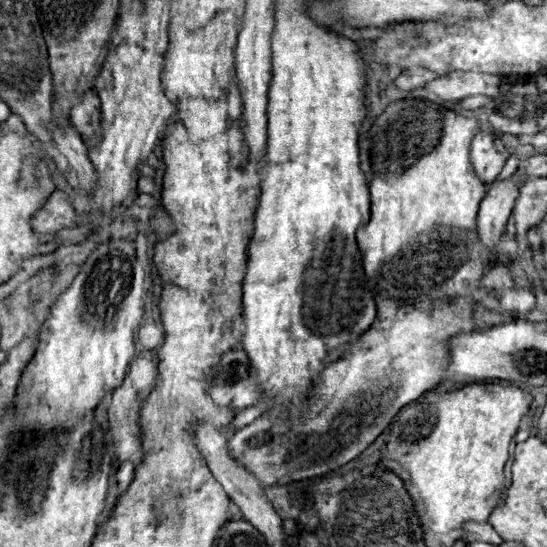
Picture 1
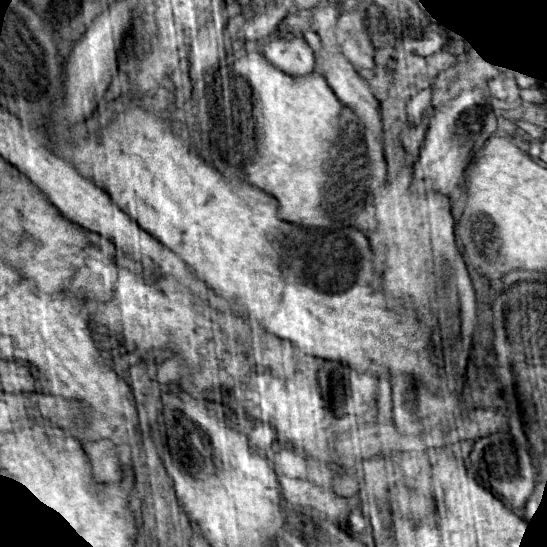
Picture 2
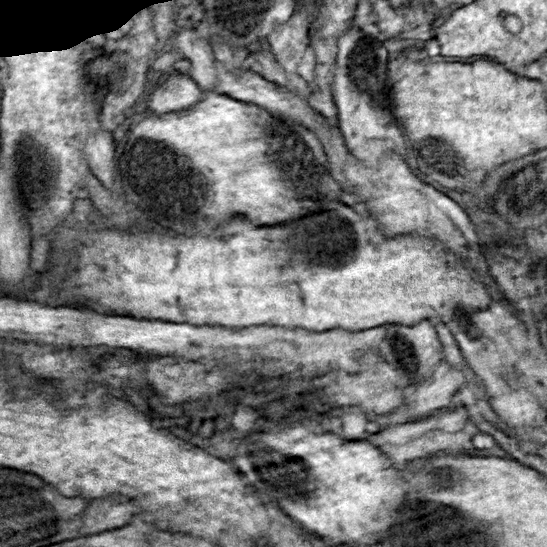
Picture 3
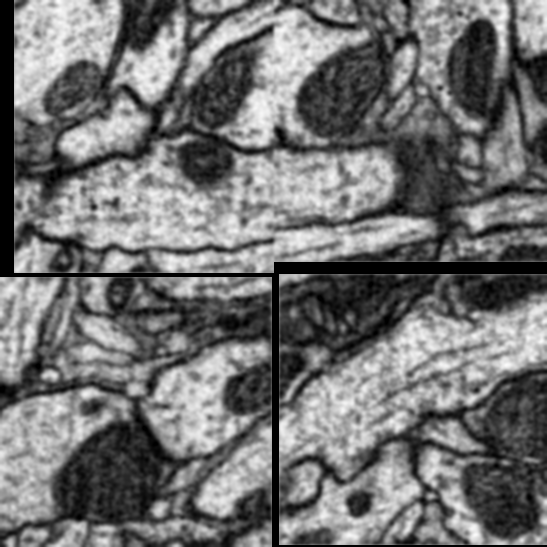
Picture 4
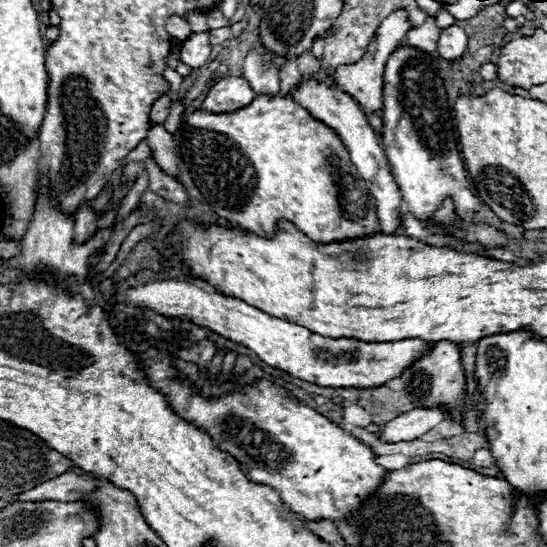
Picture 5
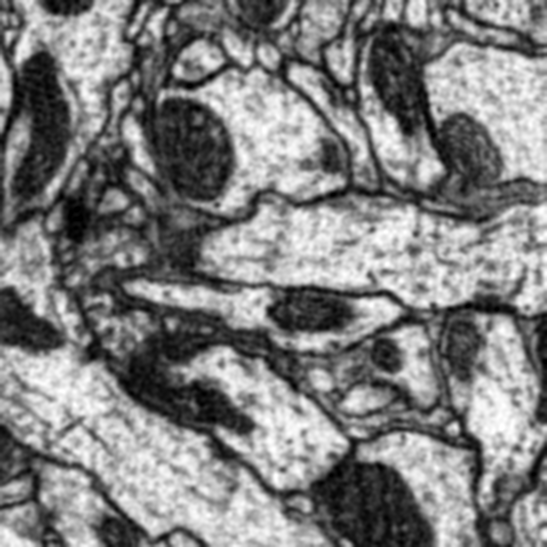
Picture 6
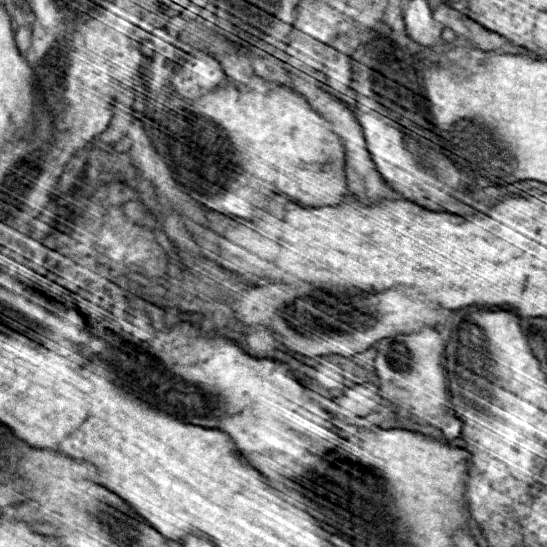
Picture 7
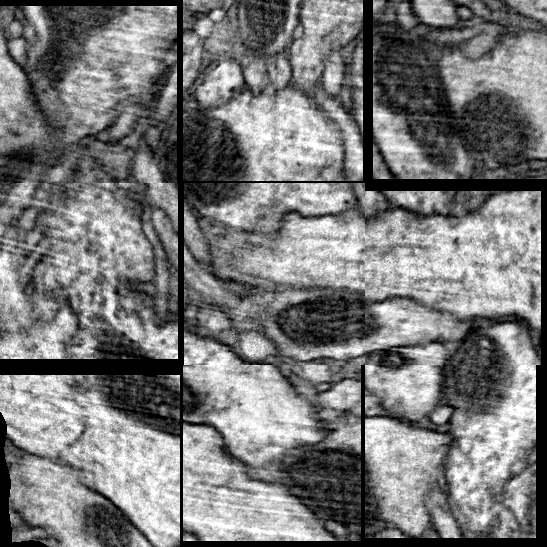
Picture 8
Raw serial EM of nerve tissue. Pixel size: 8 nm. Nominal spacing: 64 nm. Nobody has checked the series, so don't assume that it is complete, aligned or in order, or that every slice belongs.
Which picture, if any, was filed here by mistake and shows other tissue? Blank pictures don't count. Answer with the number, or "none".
none

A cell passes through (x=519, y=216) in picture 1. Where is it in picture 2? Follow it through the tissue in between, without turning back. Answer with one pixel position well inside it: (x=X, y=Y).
(x=353, y=44)

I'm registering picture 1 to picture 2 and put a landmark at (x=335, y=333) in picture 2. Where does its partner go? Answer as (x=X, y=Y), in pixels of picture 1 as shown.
(x=270, y=345)

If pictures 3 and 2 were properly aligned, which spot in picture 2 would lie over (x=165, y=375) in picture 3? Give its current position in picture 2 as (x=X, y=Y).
(x=131, y=289)

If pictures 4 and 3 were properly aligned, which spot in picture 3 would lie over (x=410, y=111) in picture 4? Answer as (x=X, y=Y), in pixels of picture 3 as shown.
(x=100, y=212)

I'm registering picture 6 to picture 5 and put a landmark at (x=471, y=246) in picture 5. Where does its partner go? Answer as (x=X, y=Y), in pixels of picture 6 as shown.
(x=432, y=205)

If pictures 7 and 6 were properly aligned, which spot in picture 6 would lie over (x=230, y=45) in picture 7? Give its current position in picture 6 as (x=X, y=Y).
(x=237, y=34)

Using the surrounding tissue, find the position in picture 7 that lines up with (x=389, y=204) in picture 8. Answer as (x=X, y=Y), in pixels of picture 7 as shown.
(x=394, y=195)

